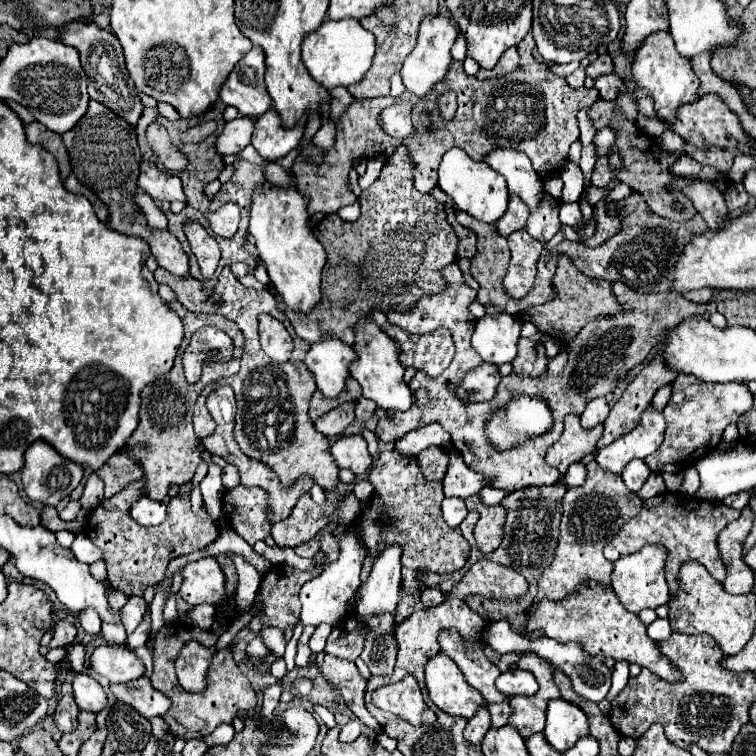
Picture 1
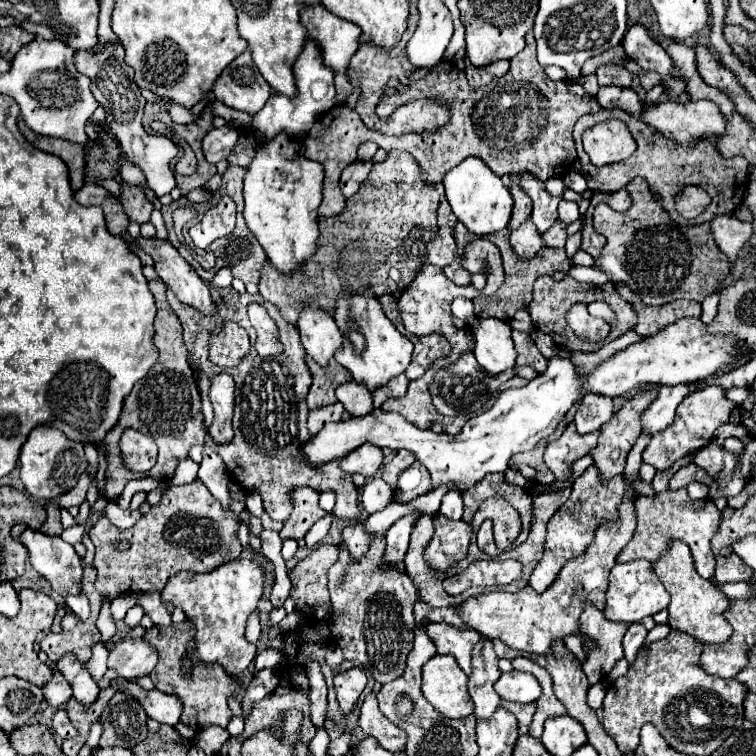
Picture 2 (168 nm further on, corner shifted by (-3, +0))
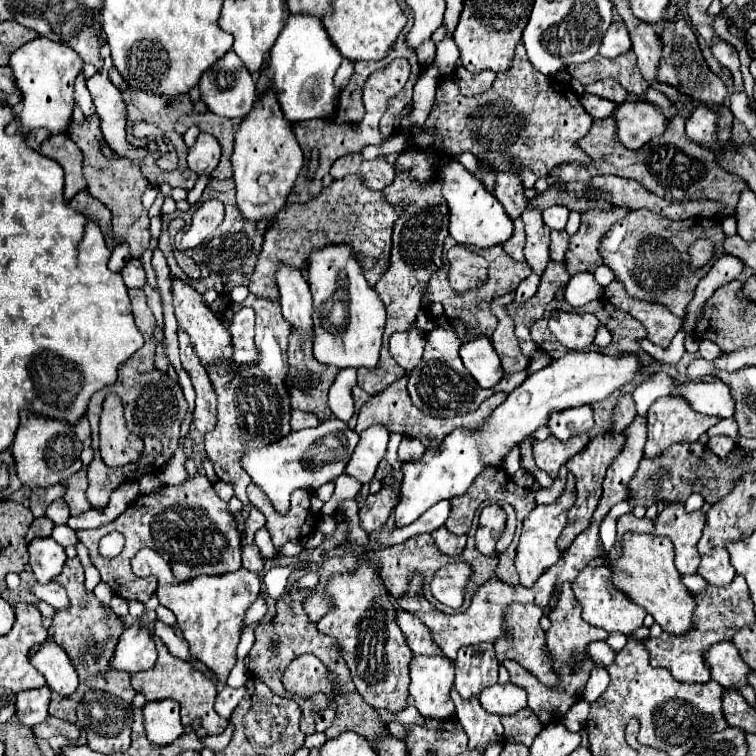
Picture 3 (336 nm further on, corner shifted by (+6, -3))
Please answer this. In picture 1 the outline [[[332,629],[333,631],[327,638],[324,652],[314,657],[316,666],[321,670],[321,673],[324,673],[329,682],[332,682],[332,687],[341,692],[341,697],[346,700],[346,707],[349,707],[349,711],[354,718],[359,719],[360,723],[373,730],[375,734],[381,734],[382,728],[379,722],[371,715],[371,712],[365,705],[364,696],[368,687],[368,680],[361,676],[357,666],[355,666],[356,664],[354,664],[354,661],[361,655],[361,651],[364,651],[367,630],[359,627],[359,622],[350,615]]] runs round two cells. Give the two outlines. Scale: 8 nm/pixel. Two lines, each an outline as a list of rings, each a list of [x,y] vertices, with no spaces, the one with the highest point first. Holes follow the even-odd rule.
[[[350,615],[332,629],[333,631],[327,638],[324,653],[347,659],[347,661],[356,661],[361,651],[364,651],[367,630],[359,627],[359,622]]]
[[[324,652],[316,655],[314,661],[321,673],[324,673],[329,682],[332,682],[332,687],[341,692],[341,697],[346,700],[346,707],[349,707],[354,718],[359,719],[360,723],[373,730],[375,734],[381,734],[382,728],[379,722],[365,705],[364,696],[368,680],[361,676],[354,661],[336,658]]]

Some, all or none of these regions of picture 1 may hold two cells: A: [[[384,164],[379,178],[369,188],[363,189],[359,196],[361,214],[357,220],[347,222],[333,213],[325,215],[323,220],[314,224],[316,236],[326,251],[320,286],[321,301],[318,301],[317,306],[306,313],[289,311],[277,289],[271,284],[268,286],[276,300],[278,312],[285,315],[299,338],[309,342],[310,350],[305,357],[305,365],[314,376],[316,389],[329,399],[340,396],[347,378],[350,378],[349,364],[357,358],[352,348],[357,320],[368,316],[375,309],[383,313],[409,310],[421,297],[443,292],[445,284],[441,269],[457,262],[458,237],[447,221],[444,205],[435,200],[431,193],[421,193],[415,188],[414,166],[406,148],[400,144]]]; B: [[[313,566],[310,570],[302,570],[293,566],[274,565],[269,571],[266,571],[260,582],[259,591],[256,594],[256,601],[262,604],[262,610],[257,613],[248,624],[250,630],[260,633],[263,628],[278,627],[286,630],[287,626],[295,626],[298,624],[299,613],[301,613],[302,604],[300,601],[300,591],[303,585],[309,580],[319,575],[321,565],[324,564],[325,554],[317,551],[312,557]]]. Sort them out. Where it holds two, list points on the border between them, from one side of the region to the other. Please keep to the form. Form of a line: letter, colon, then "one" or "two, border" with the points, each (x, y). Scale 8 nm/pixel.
A: two, border (309, 344), (327, 332), (336, 335), (344, 343), (351, 346)
B: one

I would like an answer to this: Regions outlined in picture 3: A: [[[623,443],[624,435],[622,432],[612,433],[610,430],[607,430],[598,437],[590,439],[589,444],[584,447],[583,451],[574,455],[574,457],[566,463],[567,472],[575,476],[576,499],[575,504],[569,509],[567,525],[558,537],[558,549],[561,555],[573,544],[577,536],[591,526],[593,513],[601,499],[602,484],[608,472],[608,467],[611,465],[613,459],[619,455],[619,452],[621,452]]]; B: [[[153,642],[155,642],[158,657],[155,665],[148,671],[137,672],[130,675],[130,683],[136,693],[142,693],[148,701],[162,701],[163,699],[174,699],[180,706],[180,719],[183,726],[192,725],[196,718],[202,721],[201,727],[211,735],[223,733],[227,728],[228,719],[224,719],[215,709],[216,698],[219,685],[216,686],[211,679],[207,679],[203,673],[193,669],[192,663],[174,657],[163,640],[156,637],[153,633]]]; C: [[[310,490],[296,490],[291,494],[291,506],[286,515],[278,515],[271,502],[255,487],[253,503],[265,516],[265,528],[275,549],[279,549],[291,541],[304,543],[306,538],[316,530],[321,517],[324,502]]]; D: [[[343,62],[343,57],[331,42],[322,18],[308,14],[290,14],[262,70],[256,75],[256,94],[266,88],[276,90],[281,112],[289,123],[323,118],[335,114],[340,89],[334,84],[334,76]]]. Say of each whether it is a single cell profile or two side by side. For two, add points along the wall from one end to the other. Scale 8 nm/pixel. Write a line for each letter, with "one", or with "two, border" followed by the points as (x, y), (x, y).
A: one
B: one
C: one
D: one

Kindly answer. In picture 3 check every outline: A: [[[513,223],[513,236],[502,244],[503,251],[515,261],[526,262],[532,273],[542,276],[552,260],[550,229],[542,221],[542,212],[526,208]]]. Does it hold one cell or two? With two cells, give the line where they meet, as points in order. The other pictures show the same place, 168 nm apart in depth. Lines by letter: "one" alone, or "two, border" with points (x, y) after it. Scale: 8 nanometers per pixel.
A: two, border (521, 217), (525, 231), (523, 247), (525, 261)

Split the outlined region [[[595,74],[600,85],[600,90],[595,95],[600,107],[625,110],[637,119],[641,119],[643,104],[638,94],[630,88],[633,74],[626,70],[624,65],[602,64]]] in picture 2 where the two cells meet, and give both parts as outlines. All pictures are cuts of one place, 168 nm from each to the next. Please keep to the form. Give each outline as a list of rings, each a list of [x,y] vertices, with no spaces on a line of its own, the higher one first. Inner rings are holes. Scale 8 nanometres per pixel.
[[[615,63],[602,64],[597,68],[595,74],[600,87],[615,85],[616,87],[628,88],[633,81],[633,74],[626,70],[624,65]]]
[[[615,85],[608,87],[601,86],[598,94],[595,96],[600,107],[604,109],[625,110],[625,112],[632,114],[637,119],[641,119],[643,104],[640,98],[638,98],[638,94],[630,87],[616,87]]]

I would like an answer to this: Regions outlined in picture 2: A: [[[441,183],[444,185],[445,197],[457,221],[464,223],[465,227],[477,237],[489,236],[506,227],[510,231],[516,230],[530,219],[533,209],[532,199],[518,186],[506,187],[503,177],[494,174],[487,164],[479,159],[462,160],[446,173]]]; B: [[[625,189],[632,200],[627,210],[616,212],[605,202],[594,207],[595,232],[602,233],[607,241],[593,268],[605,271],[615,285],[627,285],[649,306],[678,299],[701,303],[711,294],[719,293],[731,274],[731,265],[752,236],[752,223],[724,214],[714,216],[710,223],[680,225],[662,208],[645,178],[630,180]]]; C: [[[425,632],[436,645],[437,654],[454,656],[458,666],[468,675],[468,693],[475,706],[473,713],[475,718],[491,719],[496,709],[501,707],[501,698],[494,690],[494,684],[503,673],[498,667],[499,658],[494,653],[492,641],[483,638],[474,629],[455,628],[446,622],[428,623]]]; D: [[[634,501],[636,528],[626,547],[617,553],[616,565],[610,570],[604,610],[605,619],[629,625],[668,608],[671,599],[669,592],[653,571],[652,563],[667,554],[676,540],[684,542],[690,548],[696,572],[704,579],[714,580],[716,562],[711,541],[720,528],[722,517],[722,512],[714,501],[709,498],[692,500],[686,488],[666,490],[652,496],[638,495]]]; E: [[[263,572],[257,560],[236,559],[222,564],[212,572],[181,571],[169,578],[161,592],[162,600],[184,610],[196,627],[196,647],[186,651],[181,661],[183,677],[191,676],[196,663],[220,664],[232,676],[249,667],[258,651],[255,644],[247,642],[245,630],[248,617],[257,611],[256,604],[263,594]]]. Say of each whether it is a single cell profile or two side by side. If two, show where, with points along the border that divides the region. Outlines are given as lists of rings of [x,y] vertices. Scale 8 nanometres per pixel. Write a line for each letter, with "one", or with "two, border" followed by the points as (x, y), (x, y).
A: two, border (509, 187), (512, 208), (507, 226)
B: two, border (709, 223), (713, 240), (731, 264)
C: two, border (483, 638), (472, 648), (471, 672), (469, 675)
D: two, border (616, 563), (636, 558), (647, 559), (651, 563)
E: one

